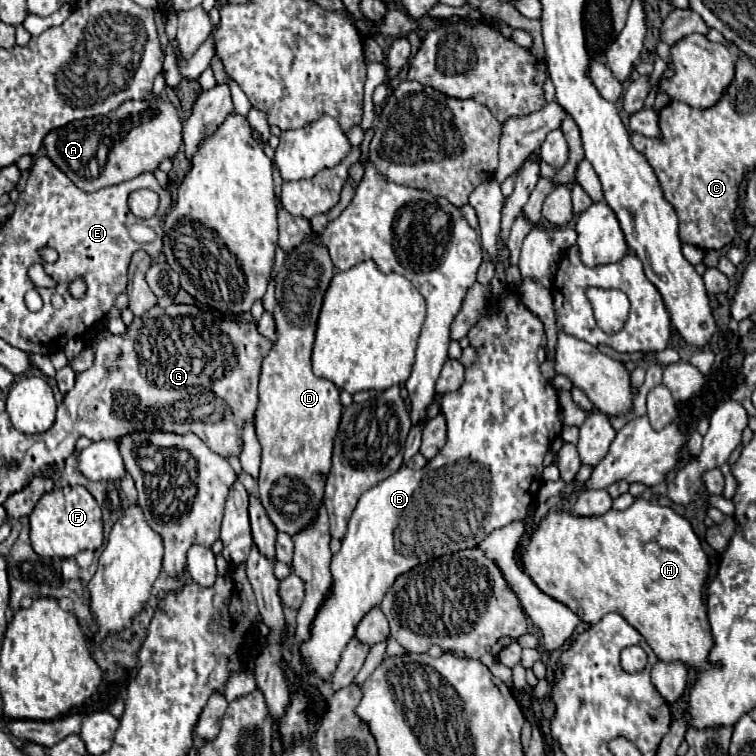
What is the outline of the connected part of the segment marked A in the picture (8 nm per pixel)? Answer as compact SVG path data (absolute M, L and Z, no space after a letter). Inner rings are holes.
M127 100L107 116L75 120L65 128L55 128L43 140L47 156L69 176L69 180L83 192L97 192L101 188L121 184L143 172L153 172L163 158L173 158L183 142L183 122L179 110L161 100L147 102ZM129 124L129 130L123 126ZM103 160L103 170L101 170Z

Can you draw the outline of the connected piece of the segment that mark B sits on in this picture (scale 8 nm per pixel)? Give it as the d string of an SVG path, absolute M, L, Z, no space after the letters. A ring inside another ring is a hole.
M505 290L497 296L493 314L485 312L483 318L471 328L469 342L477 350L477 360L465 368L463 386L457 392L447 392L441 400L441 412L447 420L447 444L443 450L421 470L401 466L393 476L367 490L353 510L343 546L331 560L333 588L313 618L309 638L299 646L301 682L309 676L321 682L329 682L333 678L339 656L347 642L355 636L357 624L371 608L381 604L385 592L393 586L399 574L431 558L479 546L481 540L493 530L525 518L529 504L543 484L541 472L545 454L563 428L557 390L539 372L535 354L537 348L545 344L543 324L521 304L513 290Z

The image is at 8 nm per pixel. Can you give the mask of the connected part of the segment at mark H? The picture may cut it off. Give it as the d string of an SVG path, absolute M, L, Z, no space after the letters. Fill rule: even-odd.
M637 498L627 510L609 510L603 516L575 518L559 510L549 510L539 530L529 536L521 562L531 580L551 598L567 604L587 624L597 624L605 614L621 614L665 662L683 662L697 670L719 666L709 660L713 636L703 604L703 586L709 574L709 560L695 536L689 520L667 506L649 504Z

